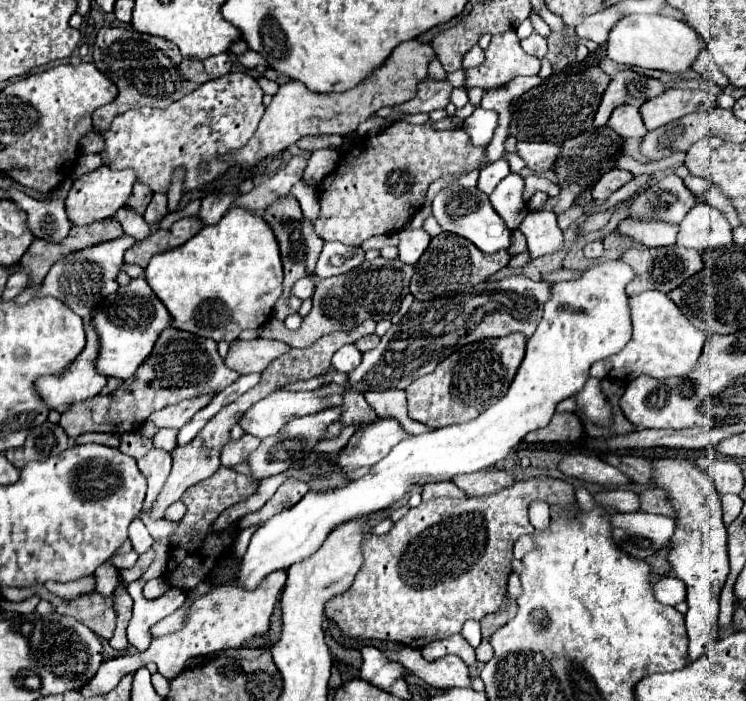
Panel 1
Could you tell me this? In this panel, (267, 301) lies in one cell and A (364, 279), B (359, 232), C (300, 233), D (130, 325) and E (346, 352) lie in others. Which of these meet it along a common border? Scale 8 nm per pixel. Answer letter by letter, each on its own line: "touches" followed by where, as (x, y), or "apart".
A: touches (265, 323)
B: apart
C: touches (280, 257)
D: touches (159, 300)
E: apart

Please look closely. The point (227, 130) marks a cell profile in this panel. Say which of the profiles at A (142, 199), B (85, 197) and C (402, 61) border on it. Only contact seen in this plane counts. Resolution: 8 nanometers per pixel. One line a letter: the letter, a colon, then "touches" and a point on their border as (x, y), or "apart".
A: touches (146, 185)
B: touches (121, 169)
C: touches (253, 133)

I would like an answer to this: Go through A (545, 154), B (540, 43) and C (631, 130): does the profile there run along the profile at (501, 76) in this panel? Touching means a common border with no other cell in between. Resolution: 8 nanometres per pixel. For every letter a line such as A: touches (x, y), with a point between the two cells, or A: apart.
A: apart
B: touches (527, 53)
C: apart

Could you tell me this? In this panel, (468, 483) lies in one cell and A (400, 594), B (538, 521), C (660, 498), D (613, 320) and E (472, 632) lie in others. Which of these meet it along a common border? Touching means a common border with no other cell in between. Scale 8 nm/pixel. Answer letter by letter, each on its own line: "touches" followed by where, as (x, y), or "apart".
A: touches (491, 493)
B: apart
C: apart
D: touches (469, 473)
E: apart

